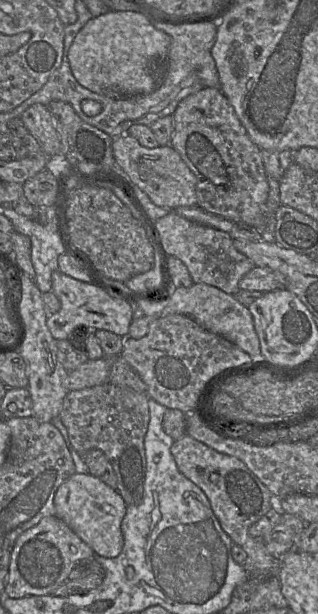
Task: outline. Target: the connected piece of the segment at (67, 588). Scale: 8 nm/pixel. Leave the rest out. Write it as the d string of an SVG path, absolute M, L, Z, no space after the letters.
M93 557L83 559L76 565L76 573L80 576L74 579L68 579L58 588L53 590L51 595L69 596L74 594L85 594L90 590L97 588L104 579L104 569L96 562Z

